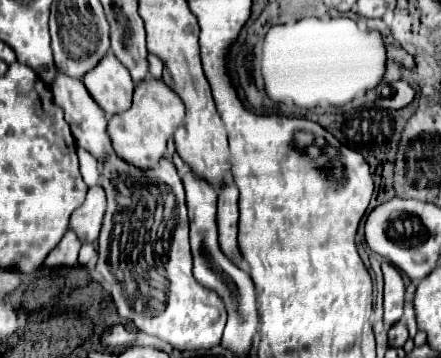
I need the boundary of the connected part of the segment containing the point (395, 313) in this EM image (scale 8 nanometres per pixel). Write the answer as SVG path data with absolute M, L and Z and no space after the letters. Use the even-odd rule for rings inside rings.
M383 261L381 265L383 269L383 277L385 277L385 329L389 331L393 327L393 323L397 323L403 317L403 293L405 293L405 285L401 279L401 273L397 267L393 267L393 263Z

